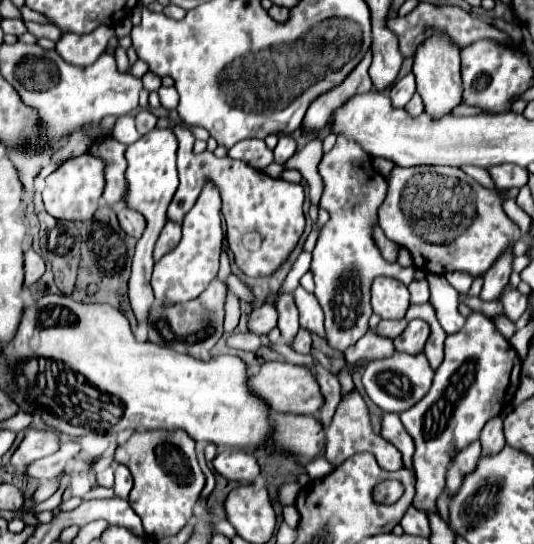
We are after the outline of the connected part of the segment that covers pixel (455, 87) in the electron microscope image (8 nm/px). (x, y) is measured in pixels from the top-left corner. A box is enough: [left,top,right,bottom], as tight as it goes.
[413,35,461,119]

